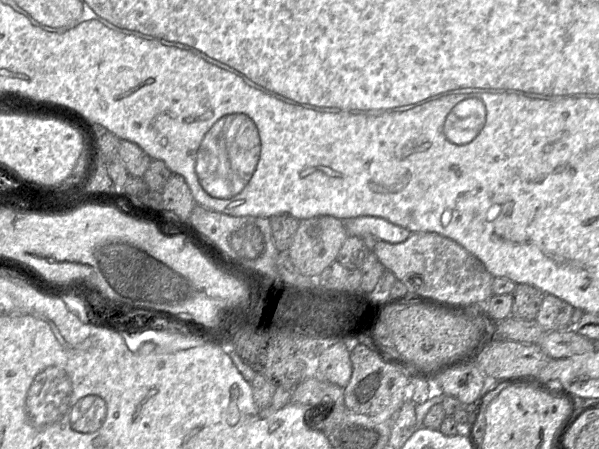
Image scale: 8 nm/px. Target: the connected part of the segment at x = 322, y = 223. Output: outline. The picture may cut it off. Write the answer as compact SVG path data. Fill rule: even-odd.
M332 216L299 221L287 256L301 274L317 278L337 260L349 235L344 222Z

